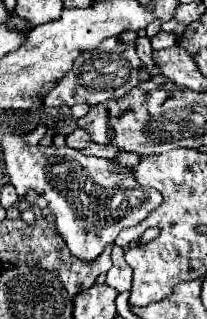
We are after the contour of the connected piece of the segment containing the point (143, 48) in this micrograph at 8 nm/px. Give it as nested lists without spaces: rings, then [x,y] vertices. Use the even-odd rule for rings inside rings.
[[[138,37],[136,49],[138,49],[138,55],[140,55],[142,63],[144,63],[146,69],[150,71],[150,75],[160,75],[160,67],[158,67],[156,61],[154,61],[154,49],[152,49],[150,39],[148,39],[148,37]]]

